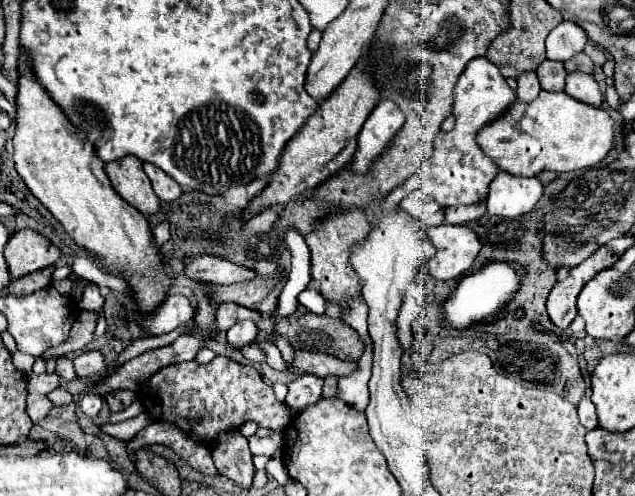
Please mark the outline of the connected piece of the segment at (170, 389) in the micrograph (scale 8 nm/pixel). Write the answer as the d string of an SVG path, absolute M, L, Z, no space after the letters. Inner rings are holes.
M215 357L207 365L199 365L197 361L167 365L159 369L137 395L151 419L169 421L203 445L211 445L221 433L237 431L247 421L275 431L285 429L291 421L291 409L277 401L271 385L261 379L259 371L229 357Z

